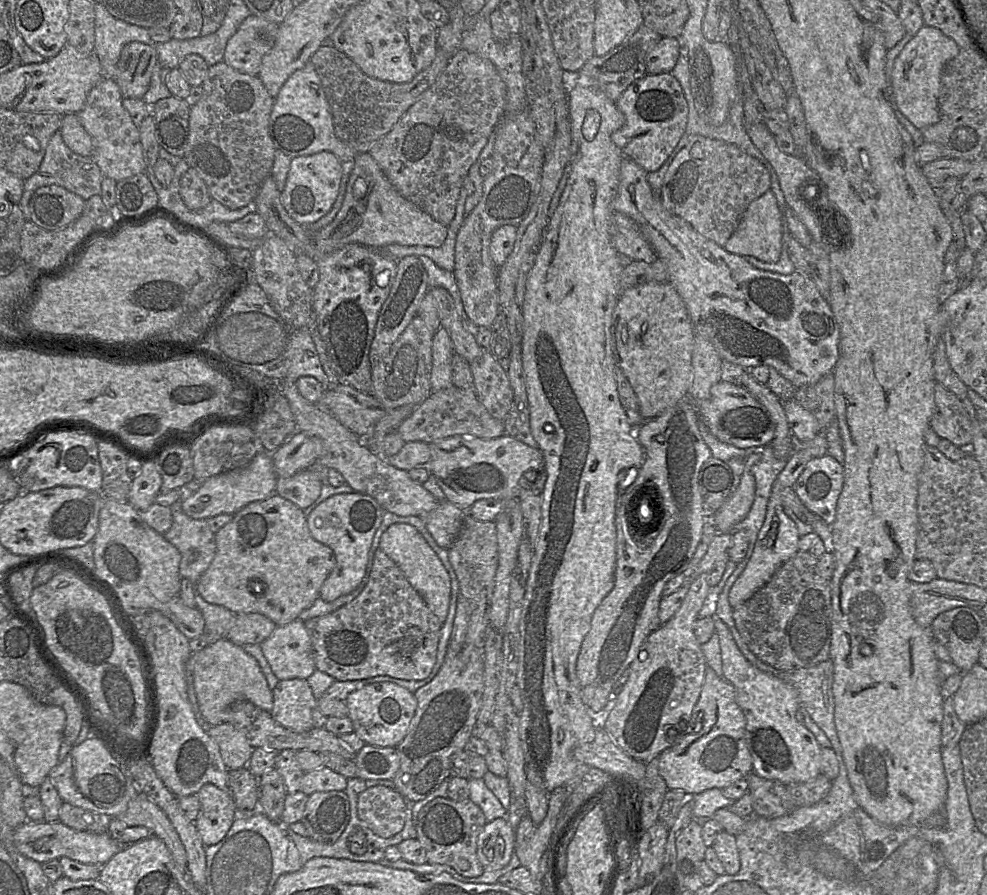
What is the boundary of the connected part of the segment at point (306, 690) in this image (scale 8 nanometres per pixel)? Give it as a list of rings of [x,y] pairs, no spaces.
[[[279,680],[272,693],[270,715],[277,723],[293,732],[306,732],[314,728],[312,711],[317,707],[317,700],[307,680]]]

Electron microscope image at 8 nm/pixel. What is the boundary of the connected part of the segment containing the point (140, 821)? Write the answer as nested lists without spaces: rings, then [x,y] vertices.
[[[138,792],[127,810],[116,817],[129,827],[146,827],[167,846],[179,871],[187,869],[187,854],[167,815],[145,794]]]

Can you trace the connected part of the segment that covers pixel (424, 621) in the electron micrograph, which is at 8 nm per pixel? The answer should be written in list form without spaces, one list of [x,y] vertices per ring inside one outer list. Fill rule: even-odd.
[[[379,549],[374,553],[367,583],[355,599],[329,614],[304,623],[310,637],[316,669],[337,681],[362,680],[381,675],[408,681],[427,678],[436,662],[442,625],[398,566]]]

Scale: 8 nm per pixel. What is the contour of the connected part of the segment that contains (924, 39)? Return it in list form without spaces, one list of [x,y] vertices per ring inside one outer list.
[[[923,26],[906,44],[895,60],[892,88],[899,111],[917,128],[924,129],[939,121],[940,78],[947,62],[959,54],[957,43],[939,29]]]

